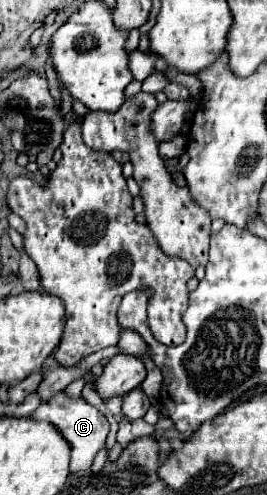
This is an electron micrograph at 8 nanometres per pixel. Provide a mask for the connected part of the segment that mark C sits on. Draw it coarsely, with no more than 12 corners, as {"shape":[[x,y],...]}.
{"shape":[[63,391],[29,417],[71,445],[71,473],[87,471],[109,433],[83,397]]}

